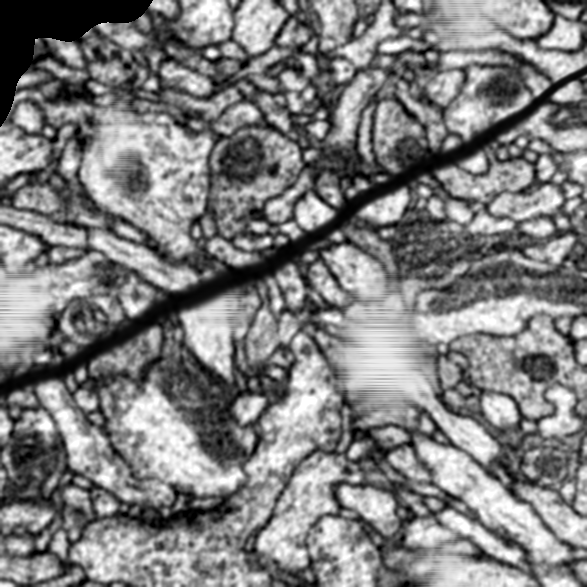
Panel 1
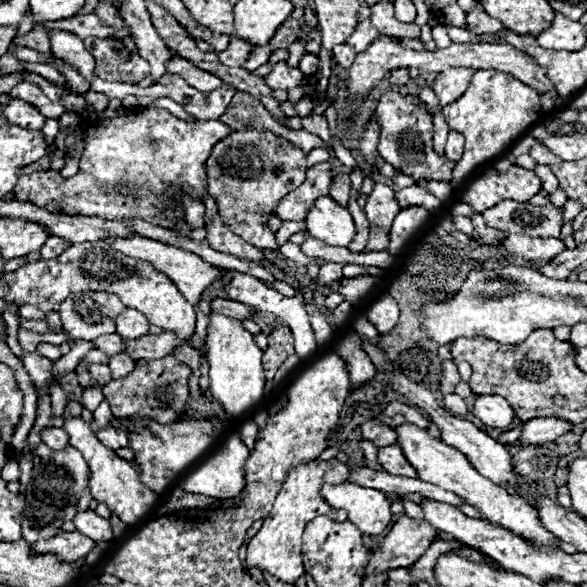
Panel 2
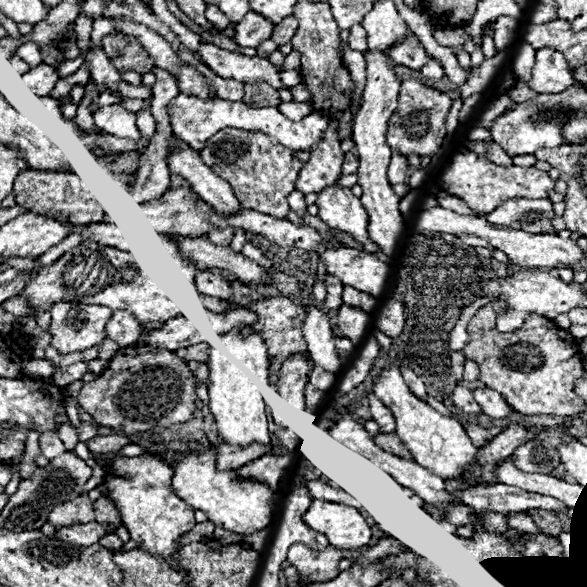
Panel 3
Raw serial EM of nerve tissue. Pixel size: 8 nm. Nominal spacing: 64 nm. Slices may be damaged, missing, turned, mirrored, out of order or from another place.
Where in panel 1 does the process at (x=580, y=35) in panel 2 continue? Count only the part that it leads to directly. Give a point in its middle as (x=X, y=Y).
(x=570, y=36)

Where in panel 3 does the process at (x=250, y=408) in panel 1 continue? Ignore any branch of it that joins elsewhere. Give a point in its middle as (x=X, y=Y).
(x=228, y=458)

